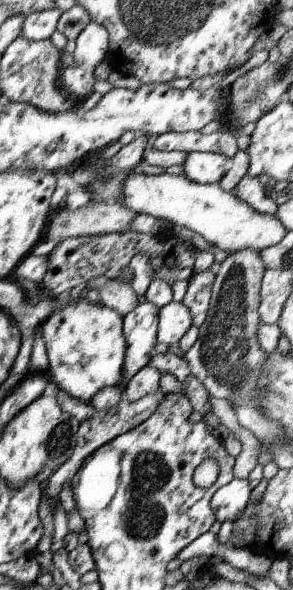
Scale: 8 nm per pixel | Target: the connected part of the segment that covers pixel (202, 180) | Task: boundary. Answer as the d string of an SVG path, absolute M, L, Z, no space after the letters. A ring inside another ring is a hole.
M194 151L188 153L182 168L186 178L200 184L214 184L222 180L229 162L222 154Z

